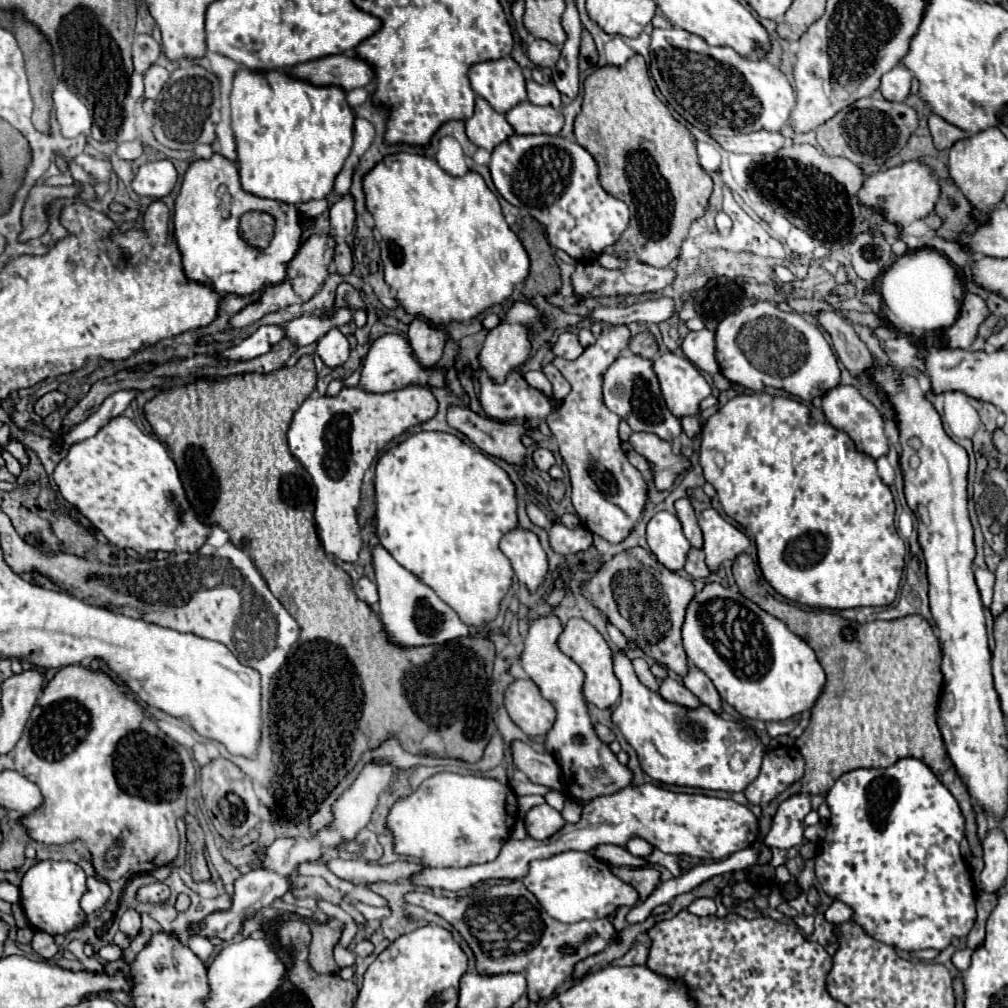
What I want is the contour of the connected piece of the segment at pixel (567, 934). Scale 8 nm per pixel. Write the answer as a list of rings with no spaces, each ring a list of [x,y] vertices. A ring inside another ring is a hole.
[[[514,880],[506,886],[494,884],[482,896],[466,894],[458,898],[446,898],[434,896],[430,892],[408,892],[404,900],[408,904],[422,906],[428,912],[434,912],[450,922],[462,934],[466,944],[474,950],[478,974],[524,972],[528,980],[528,998],[532,1002],[538,1002],[544,994],[554,994],[554,990],[572,976],[574,966],[582,958],[602,952],[614,936],[614,926],[608,918],[576,924],[562,924],[558,920],[552,920],[542,910],[536,896],[520,880]],[[562,944],[574,946],[576,954],[562,954]]]

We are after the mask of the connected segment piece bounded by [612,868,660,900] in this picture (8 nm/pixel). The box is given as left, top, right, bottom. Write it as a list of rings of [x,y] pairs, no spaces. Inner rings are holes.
[[[614,868],[612,872],[622,882],[632,884],[636,890],[642,890],[640,900],[644,900],[654,890],[654,886],[658,886],[658,882],[660,882],[660,874],[654,868],[620,868],[620,870]]]

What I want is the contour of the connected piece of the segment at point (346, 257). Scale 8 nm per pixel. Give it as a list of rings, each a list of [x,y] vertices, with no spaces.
[[[340,242],[336,246],[334,262],[336,262],[336,272],[338,274],[350,274],[352,272],[352,250],[346,242]]]

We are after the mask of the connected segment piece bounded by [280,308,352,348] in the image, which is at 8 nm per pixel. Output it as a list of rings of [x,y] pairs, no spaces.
[[[338,308],[334,316],[322,316],[322,314],[310,314],[300,316],[290,322],[284,322],[280,328],[284,330],[284,336],[292,340],[294,346],[308,346],[318,342],[330,328],[342,328],[352,322],[352,310],[350,308]]]

